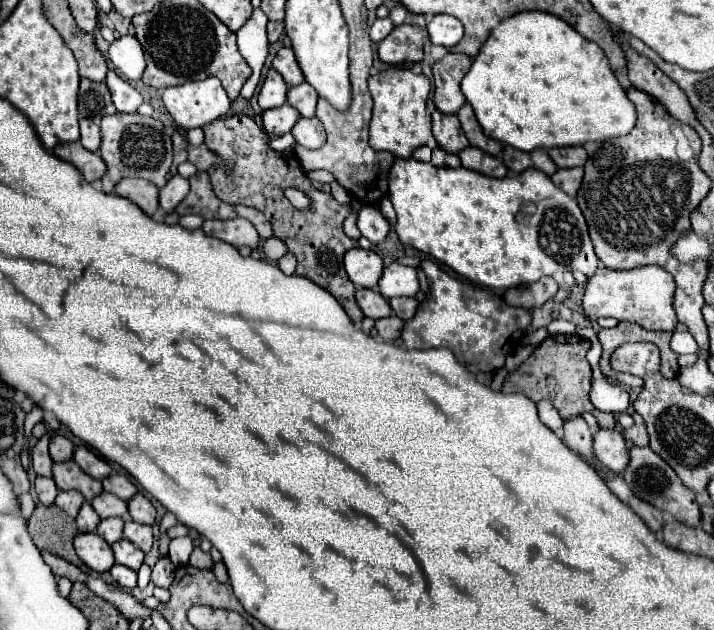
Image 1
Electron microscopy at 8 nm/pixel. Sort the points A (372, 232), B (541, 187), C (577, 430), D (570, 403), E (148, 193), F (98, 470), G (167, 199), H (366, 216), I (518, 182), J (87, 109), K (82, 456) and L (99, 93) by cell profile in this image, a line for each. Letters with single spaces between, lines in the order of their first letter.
A H
B I
C
D
E
F K
G
J L

